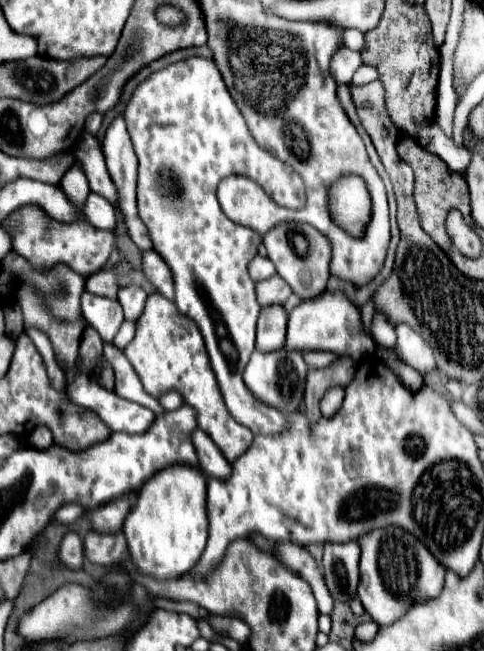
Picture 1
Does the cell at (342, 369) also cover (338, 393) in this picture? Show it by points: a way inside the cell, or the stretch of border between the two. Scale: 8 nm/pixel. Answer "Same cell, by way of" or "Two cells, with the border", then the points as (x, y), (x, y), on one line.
Two cells, with the border (323, 418), (320, 409), (320, 401), (322, 400), (322, 397), (324, 397), (324, 395), (330, 389), (336, 387), (344, 388)

